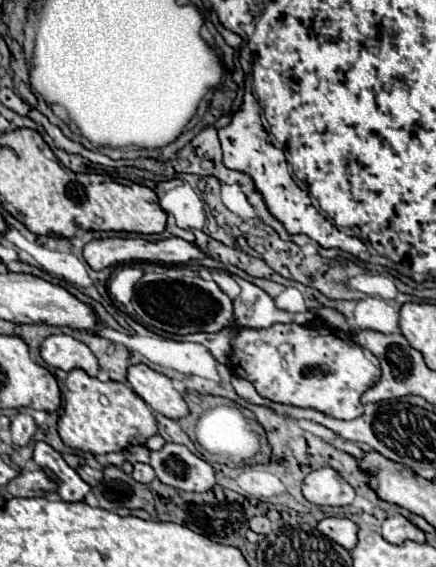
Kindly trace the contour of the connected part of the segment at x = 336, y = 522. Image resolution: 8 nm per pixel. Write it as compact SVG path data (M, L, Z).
M324 518L318 524L318 530L340 546L344 546L346 550L352 550L358 542L358 526L348 518Z

